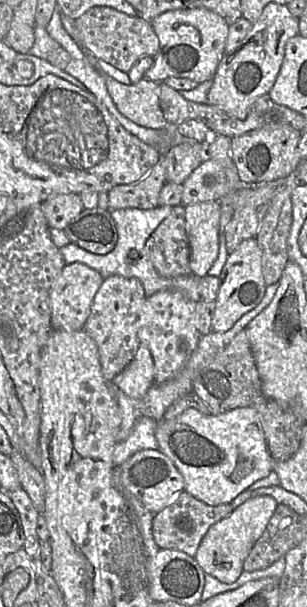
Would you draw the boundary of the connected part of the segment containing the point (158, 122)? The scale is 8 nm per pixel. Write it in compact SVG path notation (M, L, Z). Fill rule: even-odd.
M104 75L104 77L106 80L108 92L114 104L116 105L119 112L122 113L125 117L132 120L139 126L150 129L162 129L167 125L173 125L168 124L168 121L164 117L163 111L161 109L158 97L159 83L142 78L142 80L136 84L125 85L116 81L109 75Z

